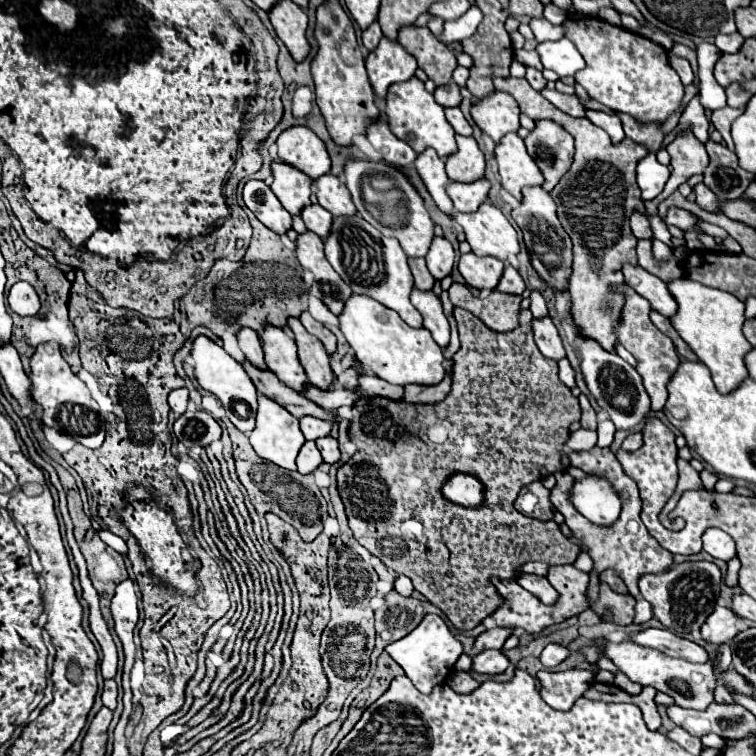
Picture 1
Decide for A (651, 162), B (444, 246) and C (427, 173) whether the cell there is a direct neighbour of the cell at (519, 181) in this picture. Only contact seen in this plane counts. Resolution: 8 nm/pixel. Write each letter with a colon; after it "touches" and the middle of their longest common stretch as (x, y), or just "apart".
A: apart
B: apart
C: apart

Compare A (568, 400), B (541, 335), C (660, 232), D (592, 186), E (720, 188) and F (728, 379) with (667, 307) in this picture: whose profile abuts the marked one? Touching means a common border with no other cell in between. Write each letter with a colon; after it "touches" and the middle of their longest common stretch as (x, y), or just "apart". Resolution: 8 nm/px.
A: apart
B: apart
C: apart
D: touches (622, 269)
E: apart
F: touches (674, 300)

